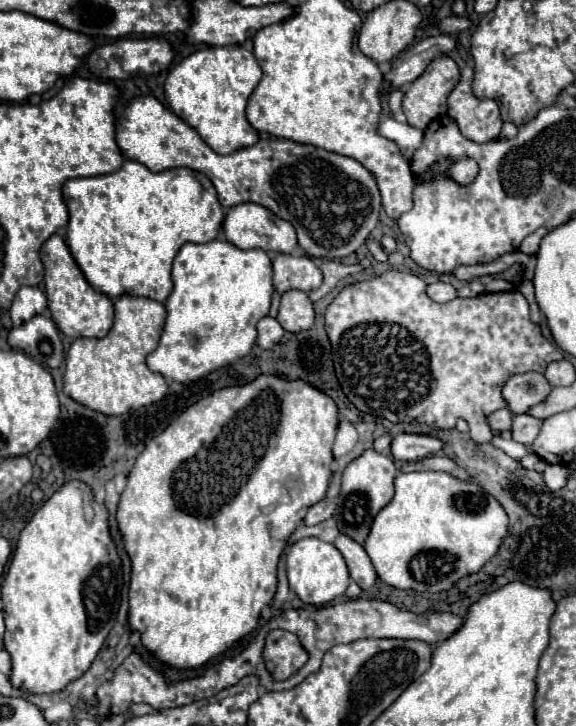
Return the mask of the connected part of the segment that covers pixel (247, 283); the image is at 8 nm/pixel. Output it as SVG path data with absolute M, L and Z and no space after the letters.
M211 240L207 244L185 244L175 260L173 260L173 272L171 272L171 278L173 278L173 292L169 294L167 298L167 318L165 318L165 328L163 328L163 334L161 334L161 340L159 340L159 346L155 352L149 354L147 358L147 366L153 370L153 372L159 372L163 374L165 378L171 378L175 382L193 382L193 380L199 380L203 378L207 372L213 372L215 368L221 368L223 364L233 364L235 360L247 356L257 340L257 322L261 318L265 318L269 314L269 306L271 306L271 296L273 296L273 272L271 272L271 260L267 256L265 250L259 250L259 248L253 248L253 250L241 250L237 246L233 246L231 242L227 240Z

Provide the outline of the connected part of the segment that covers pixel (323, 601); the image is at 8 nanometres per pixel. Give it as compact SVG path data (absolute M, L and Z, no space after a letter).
M303 538L287 550L287 578L289 588L305 604L327 606L329 602L341 598L349 586L349 572L341 552L319 538Z

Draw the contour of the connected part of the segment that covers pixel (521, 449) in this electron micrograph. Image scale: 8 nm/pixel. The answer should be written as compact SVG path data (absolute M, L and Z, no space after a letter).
M495 436L495 438L493 438L493 446L501 448L505 454L509 454L509 456L515 458L515 460L519 460L519 458L531 454L531 448L529 448L529 446L519 444L519 442L513 442L513 440L503 440L501 436Z

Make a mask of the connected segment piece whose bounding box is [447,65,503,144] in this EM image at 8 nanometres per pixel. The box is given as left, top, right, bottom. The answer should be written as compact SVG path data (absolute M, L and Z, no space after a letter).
M466 66L461 70L461 80L448 96L447 113L459 124L459 130L465 138L483 144L499 136L503 120L494 100L478 100L473 96L473 77L472 66Z

